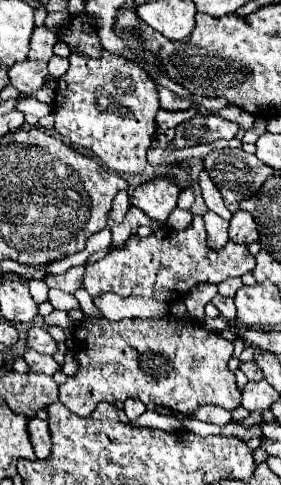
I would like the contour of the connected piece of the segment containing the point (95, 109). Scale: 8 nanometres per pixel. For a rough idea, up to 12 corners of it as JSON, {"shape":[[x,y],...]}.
{"shape":[[107,49],[69,55],[55,131],[141,175],[157,85]]}

